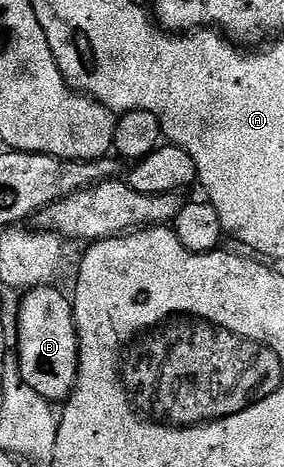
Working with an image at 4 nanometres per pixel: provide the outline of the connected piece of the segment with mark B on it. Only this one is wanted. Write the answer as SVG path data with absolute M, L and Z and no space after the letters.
M43 285L32 287L21 296L22 304L18 307L18 360L16 366L22 379L40 397L44 397L52 405L65 404L69 399L72 389L76 385L78 376L78 334L74 320L74 305L62 291L57 291L57 286Z

